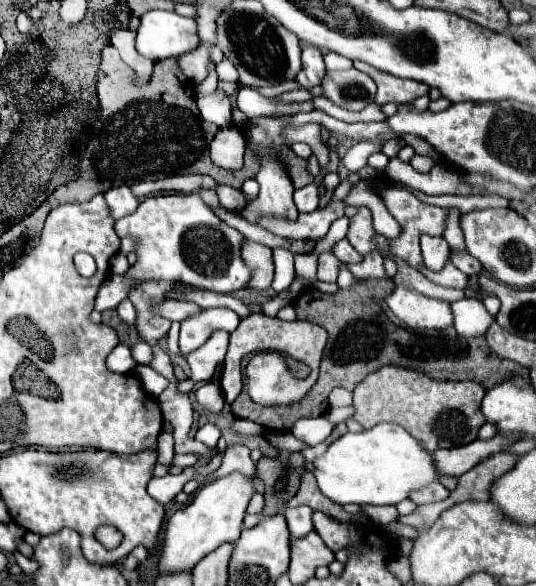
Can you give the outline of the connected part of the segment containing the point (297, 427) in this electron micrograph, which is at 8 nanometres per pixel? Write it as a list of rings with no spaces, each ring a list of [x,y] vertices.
[[[324,417],[318,419],[298,419],[292,427],[292,435],[304,441],[306,445],[318,445],[322,443],[332,431],[332,423],[328,423]]]

